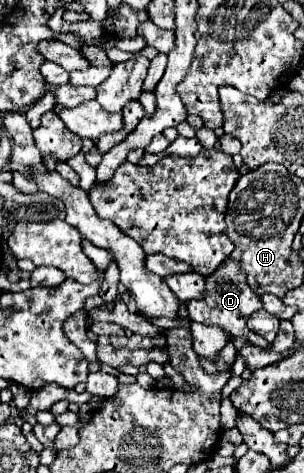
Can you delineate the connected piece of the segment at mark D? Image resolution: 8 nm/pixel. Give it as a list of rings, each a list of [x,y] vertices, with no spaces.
[[[227,258],[213,274],[209,274],[205,278],[205,294],[201,300],[189,300],[187,302],[187,312],[189,312],[189,318],[193,322],[217,324],[217,326],[225,328],[233,338],[245,336],[251,344],[255,344],[259,348],[269,348],[269,344],[257,332],[249,330],[249,326],[247,326],[247,320],[253,314],[253,310],[261,310],[261,308],[263,308],[261,298],[253,290],[249,290],[247,274],[245,274],[241,262],[235,258]]]

